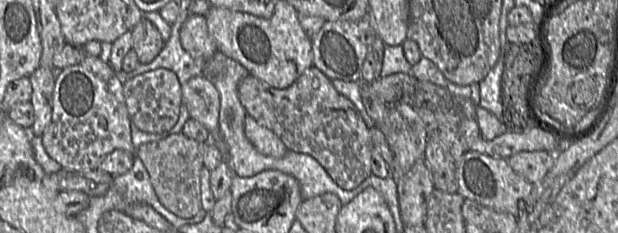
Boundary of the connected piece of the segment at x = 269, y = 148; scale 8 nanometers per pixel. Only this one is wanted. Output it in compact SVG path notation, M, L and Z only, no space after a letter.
M248 113L244 119L244 133L255 149L263 155L282 158L288 151L273 131L257 123Z

